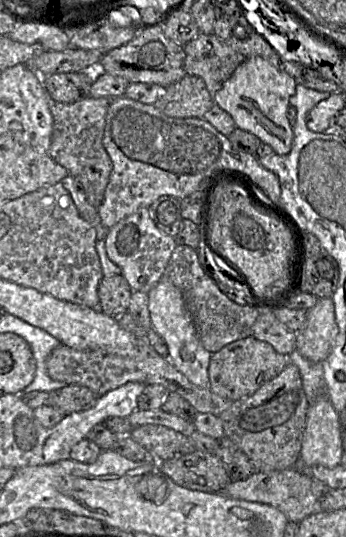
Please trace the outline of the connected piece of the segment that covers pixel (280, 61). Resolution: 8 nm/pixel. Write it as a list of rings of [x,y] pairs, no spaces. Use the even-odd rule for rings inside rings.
[[[253,31],[244,39],[238,39],[233,36],[228,39],[219,39],[213,33],[200,33],[193,40],[185,44],[183,49],[185,53],[184,70],[186,75],[197,76],[203,79],[212,99],[236,68],[252,56],[260,56],[264,58],[275,68],[285,72],[293,79],[299,79],[302,72],[301,64],[283,59],[268,41],[256,31]]]

